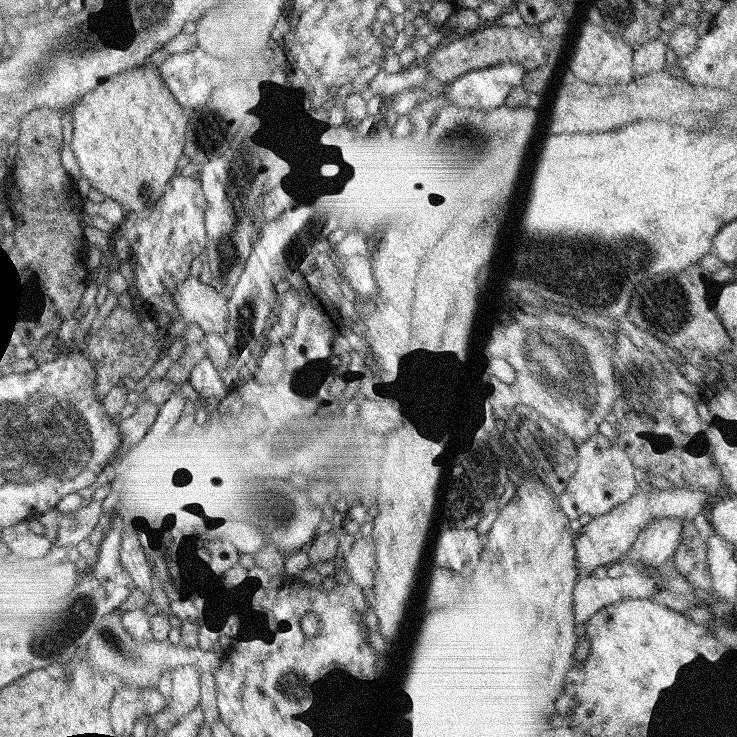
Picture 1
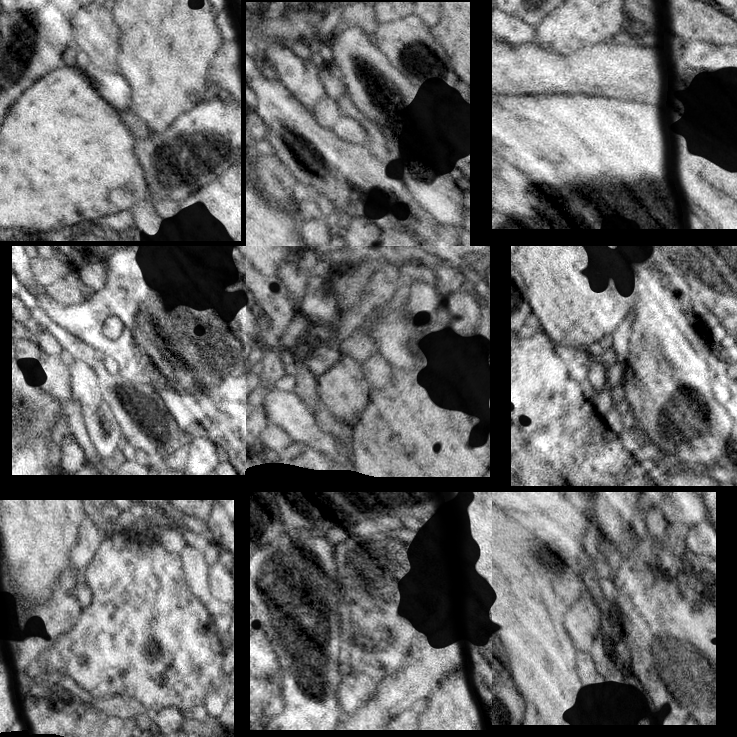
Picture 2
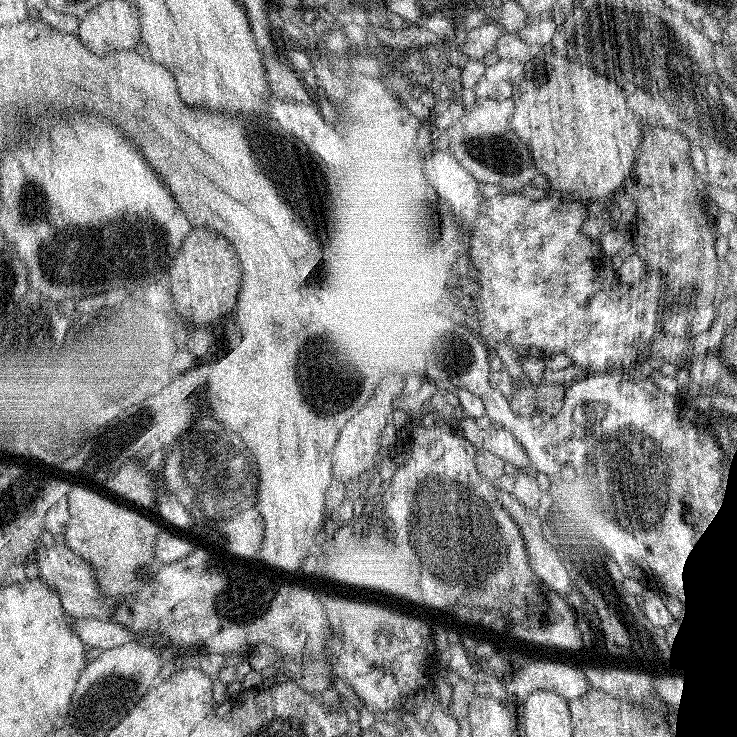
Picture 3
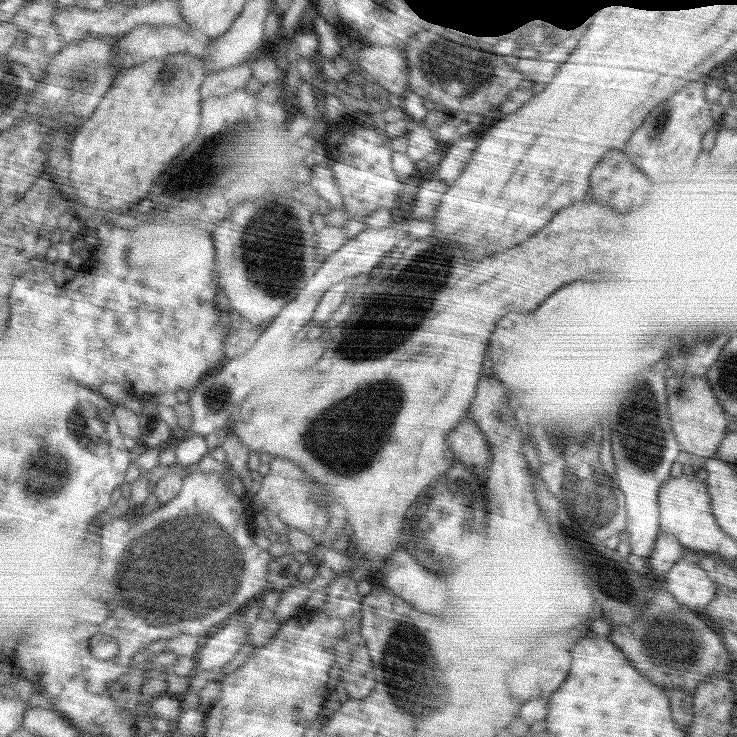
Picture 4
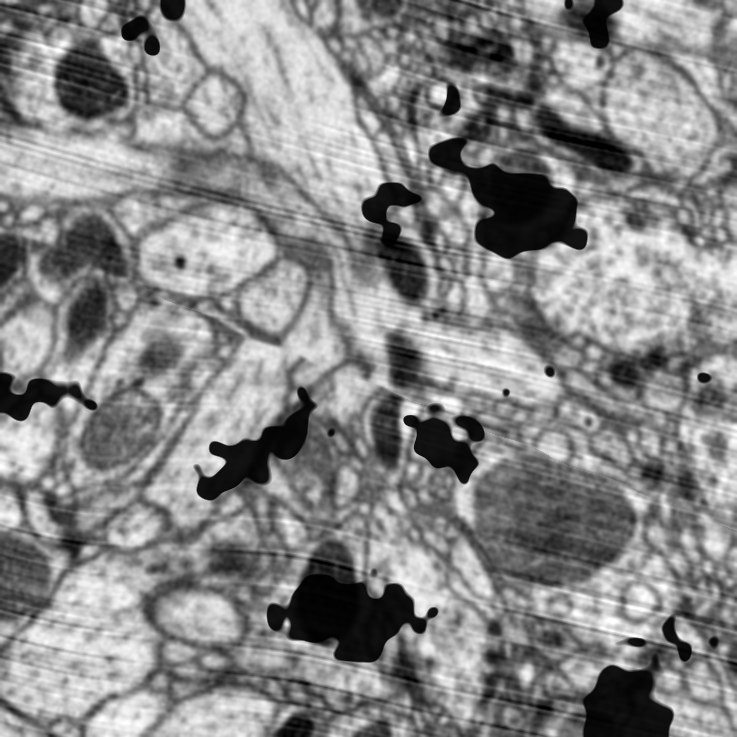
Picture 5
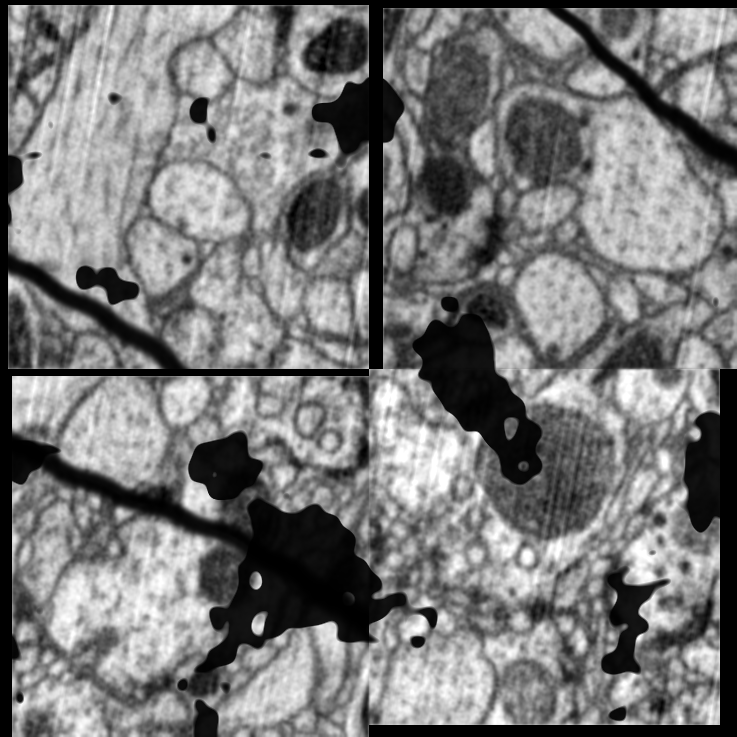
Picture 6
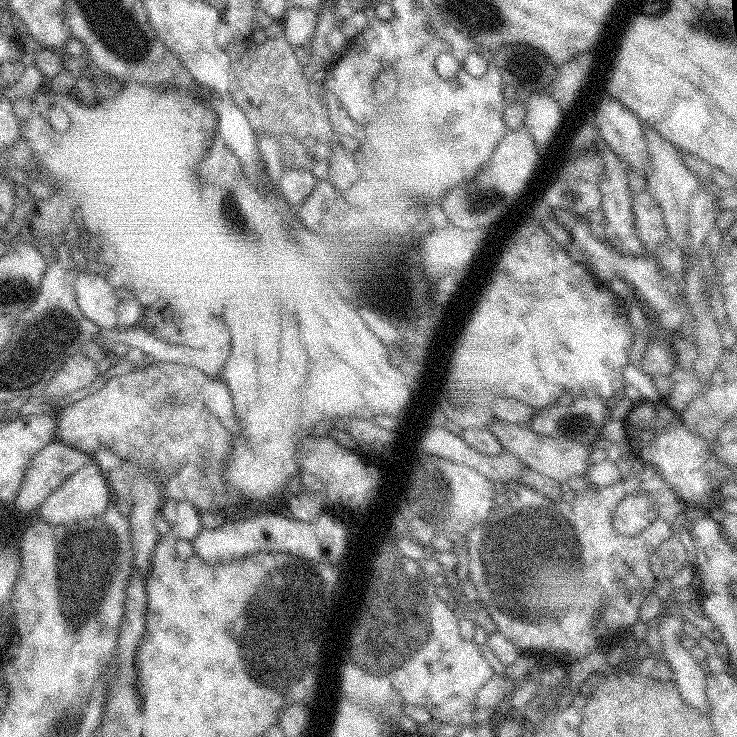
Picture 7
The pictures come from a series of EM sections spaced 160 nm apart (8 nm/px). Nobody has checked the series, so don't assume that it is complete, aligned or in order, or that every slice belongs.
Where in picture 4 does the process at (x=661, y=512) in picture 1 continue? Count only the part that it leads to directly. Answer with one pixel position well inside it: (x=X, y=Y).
(x=541, y=671)

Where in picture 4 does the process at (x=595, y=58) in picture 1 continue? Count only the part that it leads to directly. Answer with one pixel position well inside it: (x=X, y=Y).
(x=613, y=182)

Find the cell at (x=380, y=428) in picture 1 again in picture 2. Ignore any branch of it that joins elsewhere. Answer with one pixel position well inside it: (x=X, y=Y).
(x=583, y=621)

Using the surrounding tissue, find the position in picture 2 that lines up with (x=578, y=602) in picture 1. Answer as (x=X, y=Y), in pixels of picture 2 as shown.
(x=108, y=78)

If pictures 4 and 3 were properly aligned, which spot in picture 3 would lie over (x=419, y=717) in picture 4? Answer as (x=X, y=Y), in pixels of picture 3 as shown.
(x=250, y=623)

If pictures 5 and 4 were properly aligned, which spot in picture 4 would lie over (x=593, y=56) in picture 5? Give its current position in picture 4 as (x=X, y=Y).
(x=205, y=51)

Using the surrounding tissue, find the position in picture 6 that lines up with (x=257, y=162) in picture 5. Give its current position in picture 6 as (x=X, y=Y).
(x=173, y=116)

